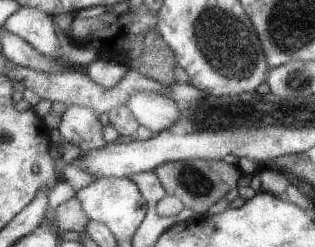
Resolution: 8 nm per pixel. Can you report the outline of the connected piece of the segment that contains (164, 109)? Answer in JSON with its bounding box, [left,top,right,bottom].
[125,91,181,135]

